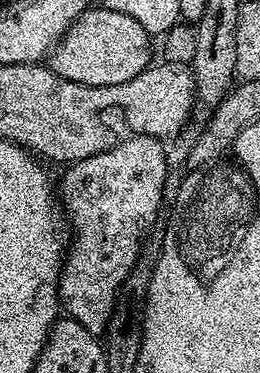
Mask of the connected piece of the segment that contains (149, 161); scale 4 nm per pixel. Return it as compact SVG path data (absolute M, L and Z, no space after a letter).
M129 135L116 146L112 146L108 150L104 150L100 154L92 154L92 158L84 158L76 160L73 164L65 169L66 172L62 176L62 184L60 180L60 190L64 192L64 200L60 202L60 208L63 213L68 212L67 217L70 219L71 227L76 228L76 232L72 234L72 241L67 251L66 258L62 263L62 273L59 276L59 299L61 307L64 309L65 315L71 320L80 322L80 326L84 326L84 330L95 334L105 333L109 325L110 316L113 314L115 304L118 298L118 291L121 283L124 282L132 270L133 264L140 254L141 244L145 240L155 225L159 223L158 211L162 208L162 195L166 192L166 152L162 149L163 141L157 136L132 136Z

